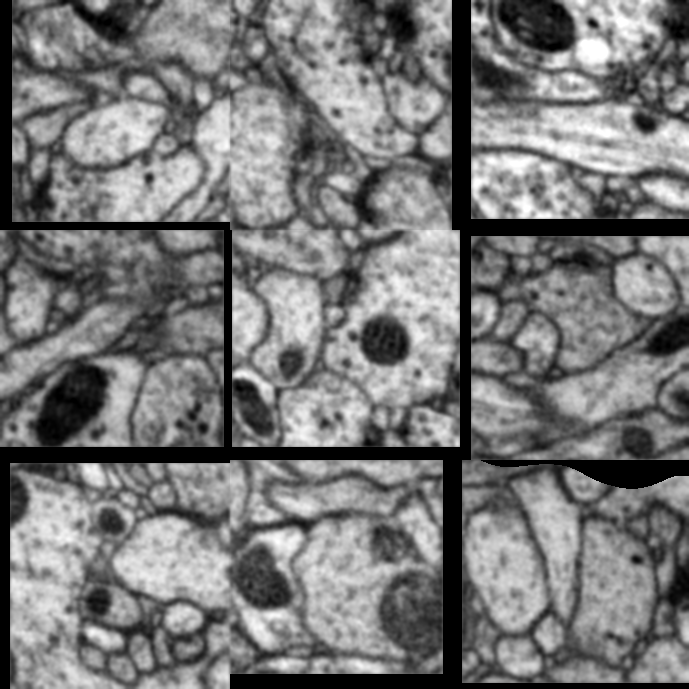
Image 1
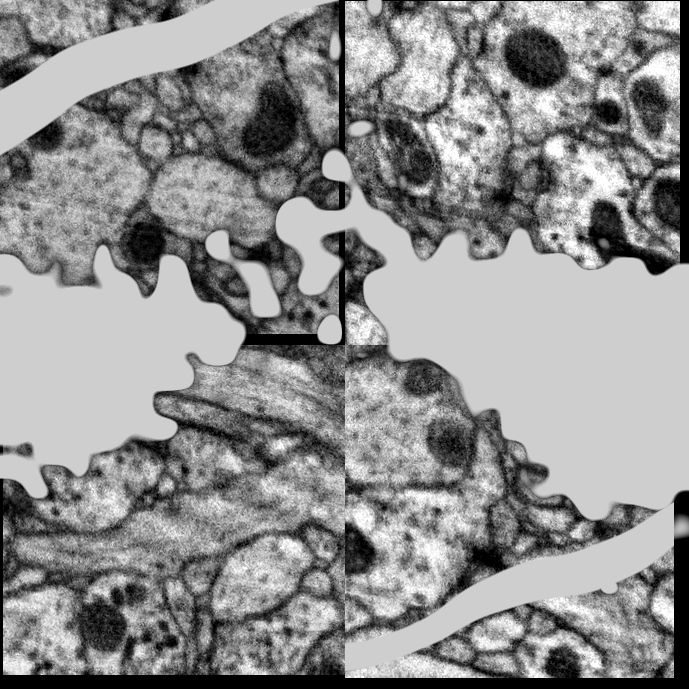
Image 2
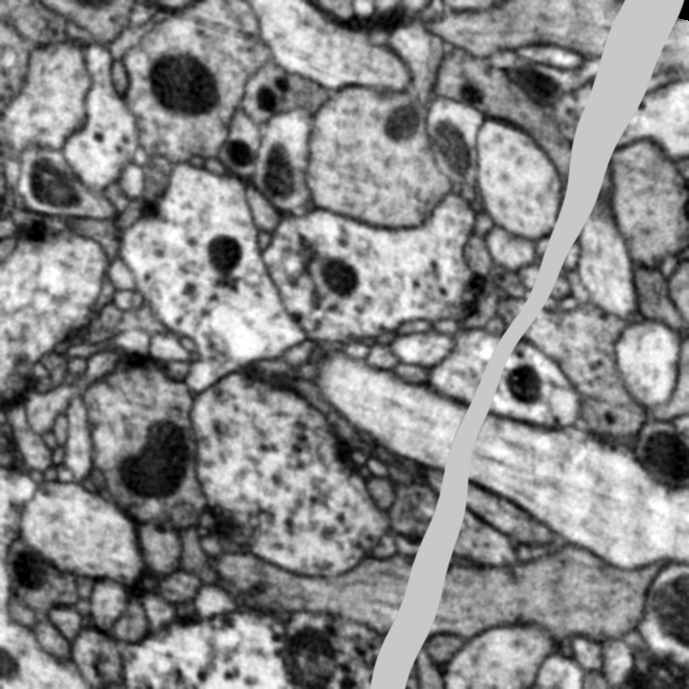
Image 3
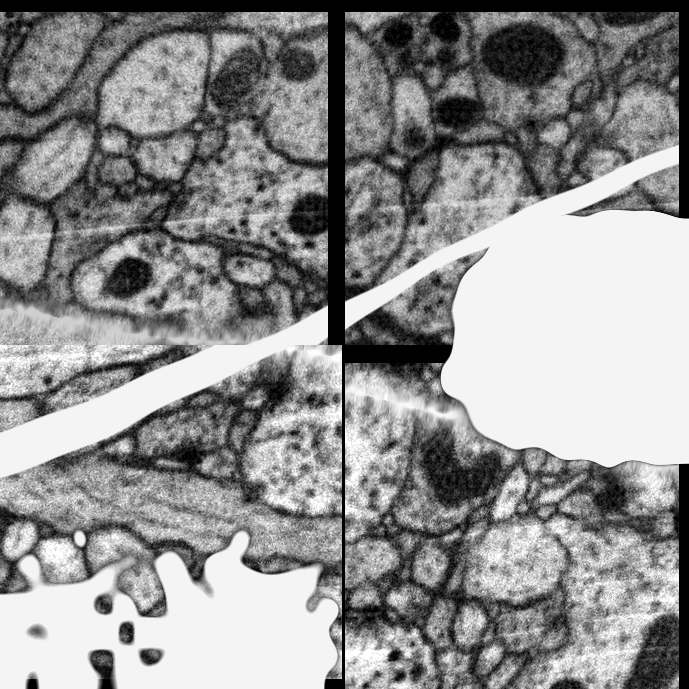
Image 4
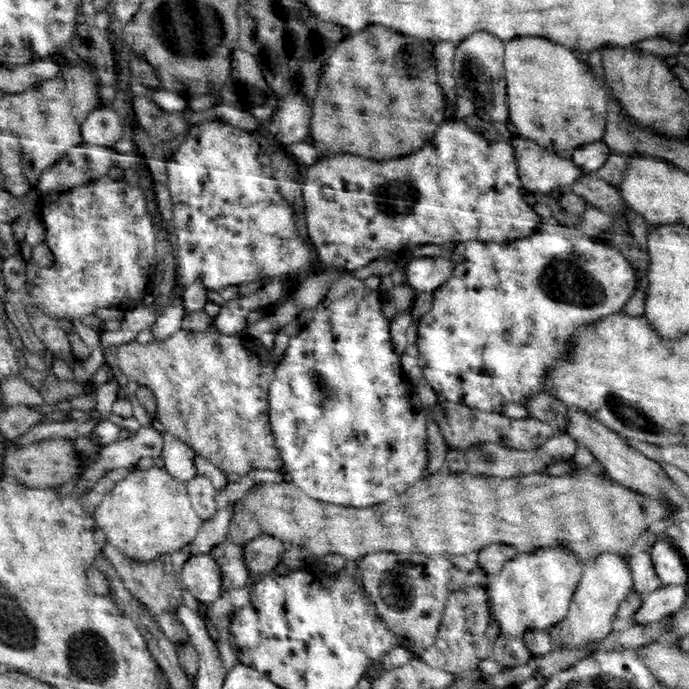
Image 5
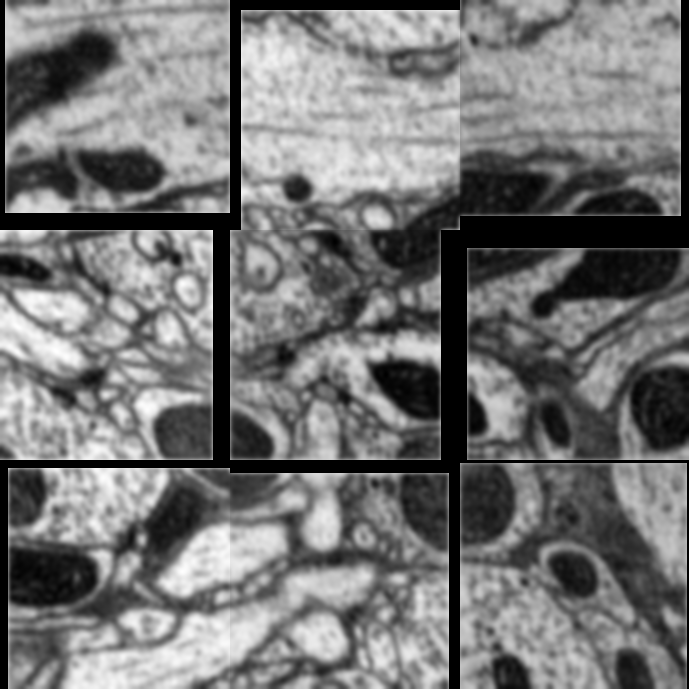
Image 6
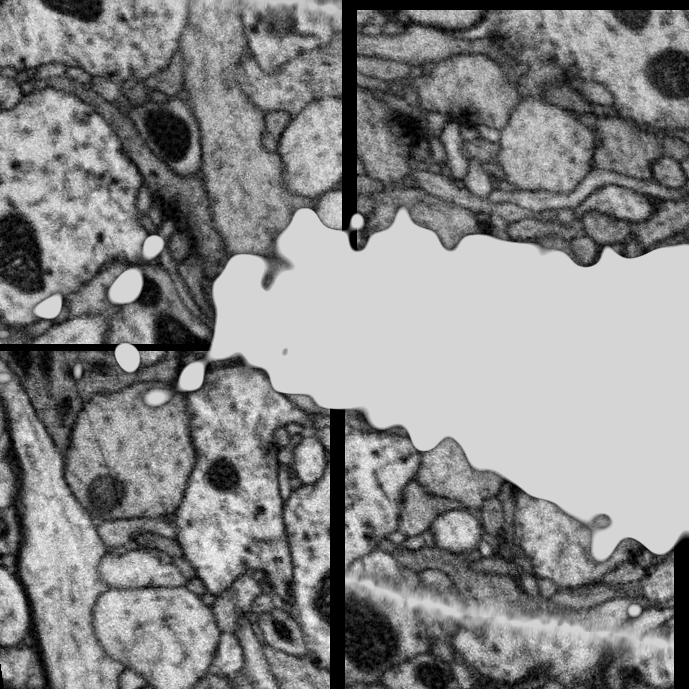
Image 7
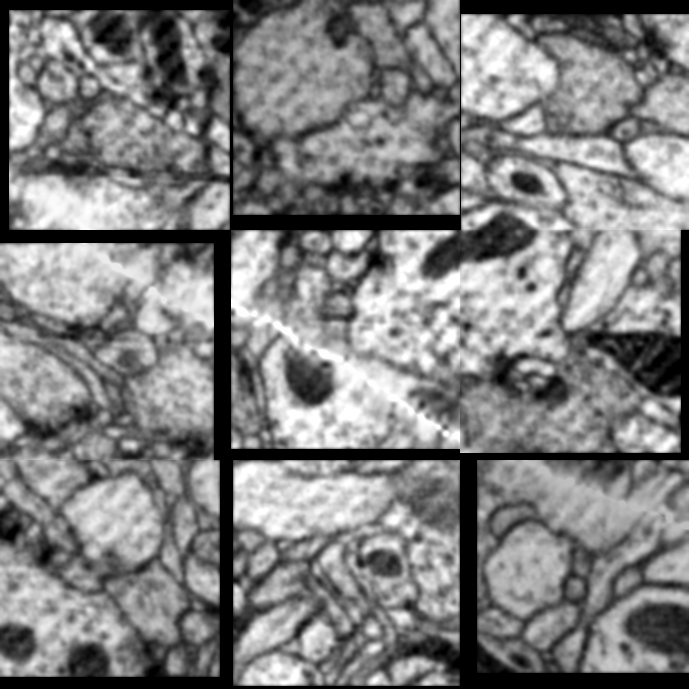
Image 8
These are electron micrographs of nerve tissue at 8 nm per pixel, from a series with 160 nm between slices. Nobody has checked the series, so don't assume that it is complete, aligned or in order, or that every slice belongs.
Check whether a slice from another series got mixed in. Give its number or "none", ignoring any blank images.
6

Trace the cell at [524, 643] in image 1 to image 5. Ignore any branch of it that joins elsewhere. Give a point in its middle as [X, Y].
[542, 171]

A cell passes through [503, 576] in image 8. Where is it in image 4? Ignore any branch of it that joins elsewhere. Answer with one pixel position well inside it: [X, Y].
[127, 577]

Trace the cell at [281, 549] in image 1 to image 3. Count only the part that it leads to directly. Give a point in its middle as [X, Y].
[284, 155]

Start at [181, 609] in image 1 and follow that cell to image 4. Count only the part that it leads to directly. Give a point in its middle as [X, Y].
[470, 622]

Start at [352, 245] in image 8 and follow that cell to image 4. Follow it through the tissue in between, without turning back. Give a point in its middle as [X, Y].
[244, 271]

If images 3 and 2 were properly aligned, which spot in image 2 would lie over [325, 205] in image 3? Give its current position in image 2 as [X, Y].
[349, 487]

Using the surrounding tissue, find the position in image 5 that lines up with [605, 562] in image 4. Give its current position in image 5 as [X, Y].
[64, 503]

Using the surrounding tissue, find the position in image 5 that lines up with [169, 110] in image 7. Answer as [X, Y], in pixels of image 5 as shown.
[454, 466]

